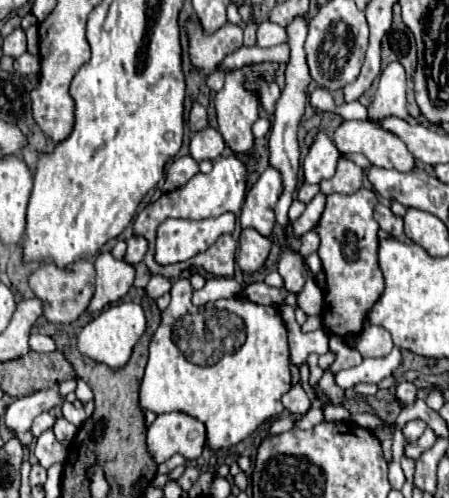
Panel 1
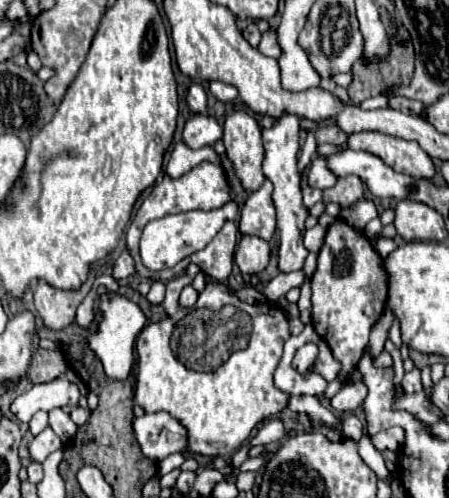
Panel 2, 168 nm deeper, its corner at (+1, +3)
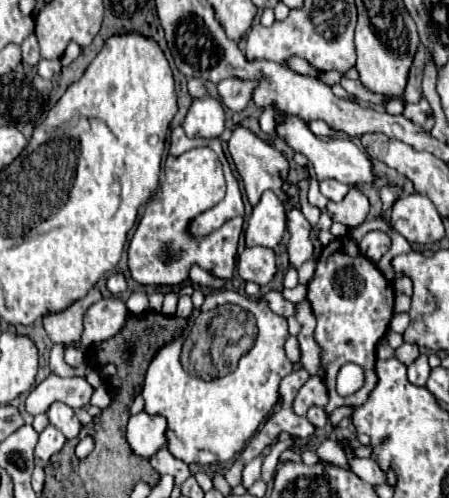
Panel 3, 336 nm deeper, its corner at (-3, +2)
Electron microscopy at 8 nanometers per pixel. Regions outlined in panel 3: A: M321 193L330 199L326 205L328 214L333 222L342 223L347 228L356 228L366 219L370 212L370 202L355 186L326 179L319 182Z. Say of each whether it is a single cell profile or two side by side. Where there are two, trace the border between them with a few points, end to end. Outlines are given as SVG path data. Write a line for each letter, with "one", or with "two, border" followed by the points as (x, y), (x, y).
A: two, border (351, 186), (343, 198), (337, 201), (330, 201)

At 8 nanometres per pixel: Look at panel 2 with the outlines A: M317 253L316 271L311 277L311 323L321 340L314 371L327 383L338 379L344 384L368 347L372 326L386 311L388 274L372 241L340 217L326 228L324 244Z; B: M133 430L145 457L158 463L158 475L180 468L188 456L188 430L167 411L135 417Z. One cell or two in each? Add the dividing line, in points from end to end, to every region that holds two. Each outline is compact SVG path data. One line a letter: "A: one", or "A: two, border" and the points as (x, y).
A: two, border (321, 339), (328, 345), (331, 354), (342, 366), (338, 378)
B: two, border (185, 453), (174, 451), (158, 463)

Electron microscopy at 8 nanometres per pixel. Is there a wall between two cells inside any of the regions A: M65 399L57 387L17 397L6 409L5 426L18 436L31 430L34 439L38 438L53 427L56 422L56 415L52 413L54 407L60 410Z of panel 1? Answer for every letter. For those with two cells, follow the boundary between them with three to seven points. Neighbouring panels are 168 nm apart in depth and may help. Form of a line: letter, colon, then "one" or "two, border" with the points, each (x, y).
A: two, border (51, 412), (44, 411), (39, 414), (32, 421), (31, 429)

